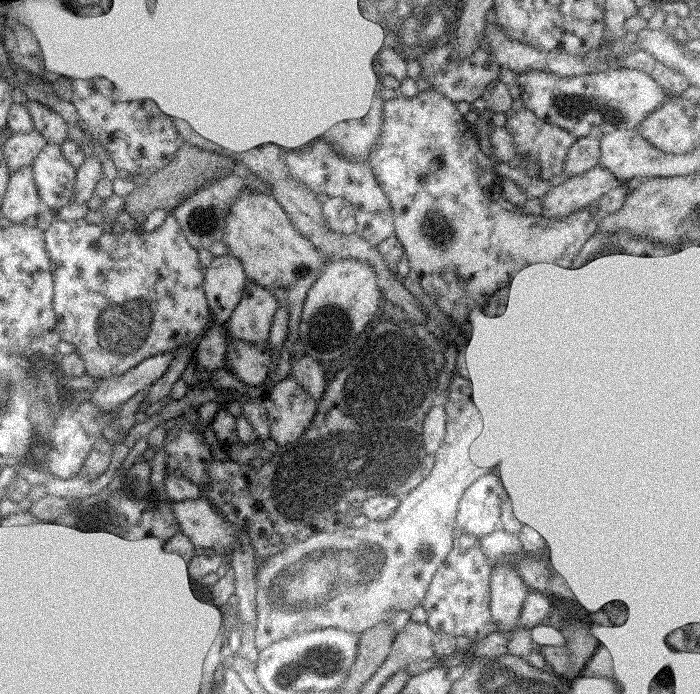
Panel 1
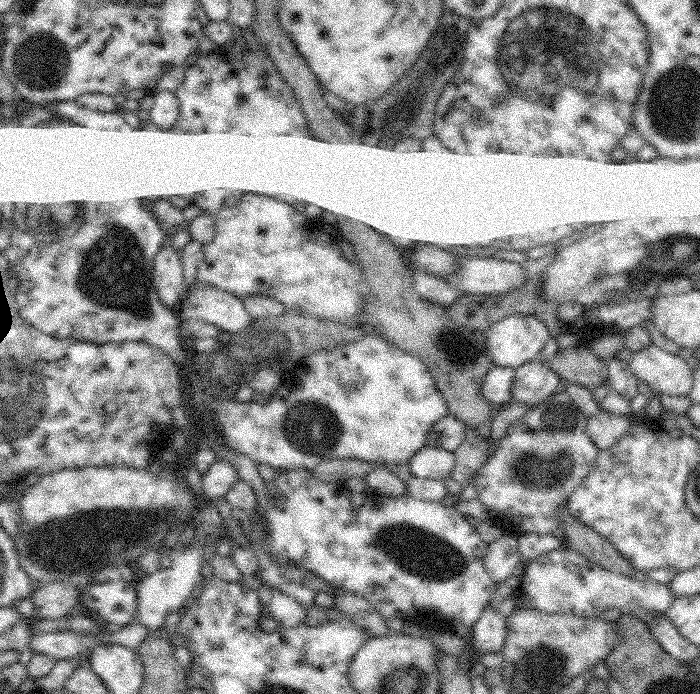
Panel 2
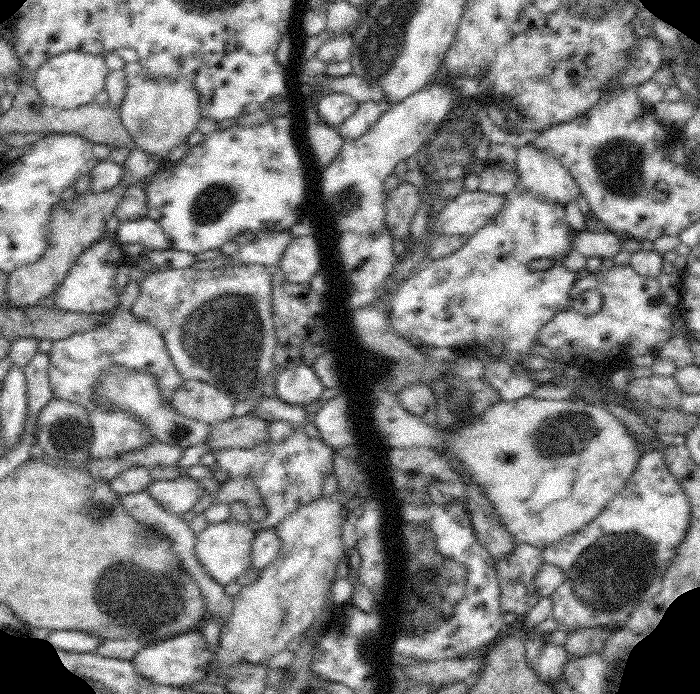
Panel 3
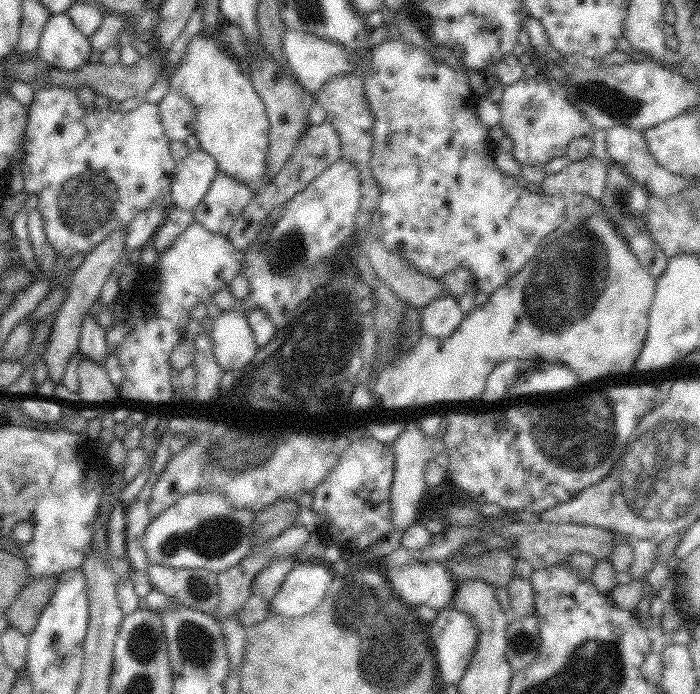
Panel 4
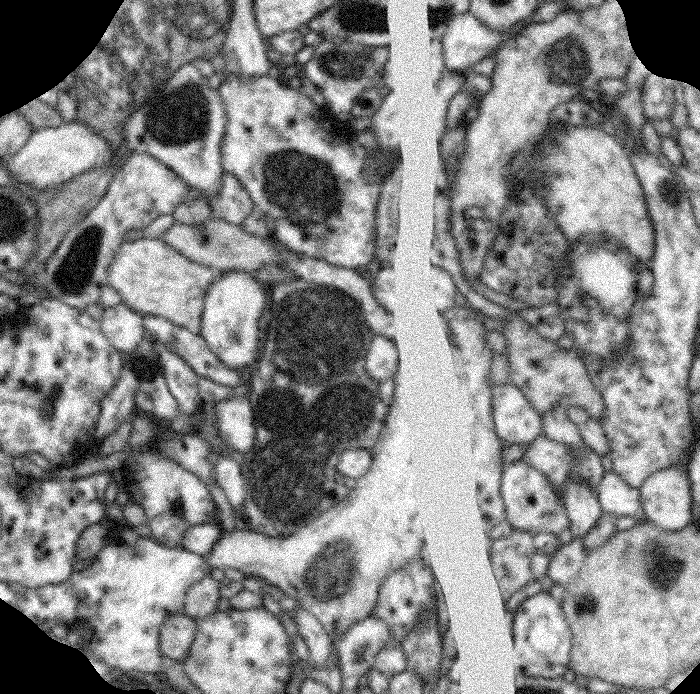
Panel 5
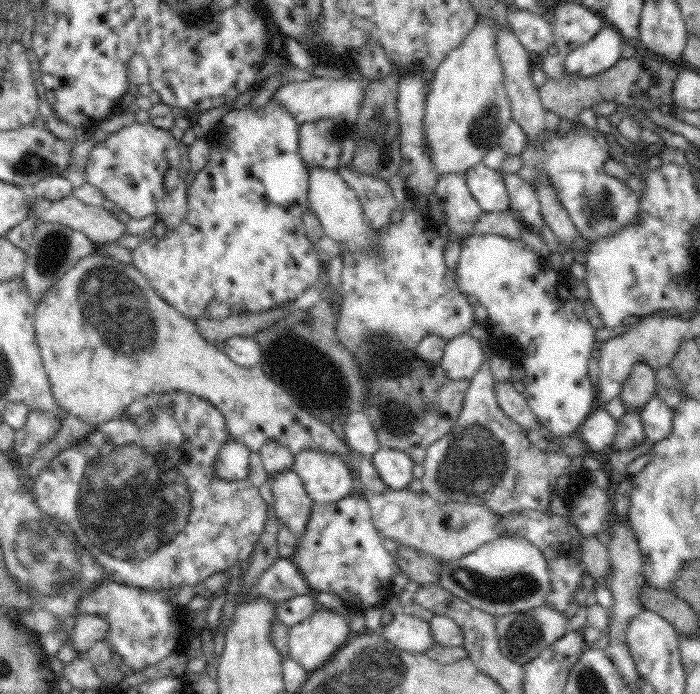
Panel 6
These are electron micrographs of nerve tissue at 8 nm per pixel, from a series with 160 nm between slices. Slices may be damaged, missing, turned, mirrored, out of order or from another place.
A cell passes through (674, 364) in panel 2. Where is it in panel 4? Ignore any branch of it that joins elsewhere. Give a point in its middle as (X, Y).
(306, 586)

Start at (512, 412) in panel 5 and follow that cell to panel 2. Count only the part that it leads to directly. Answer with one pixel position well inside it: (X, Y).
(513, 340)

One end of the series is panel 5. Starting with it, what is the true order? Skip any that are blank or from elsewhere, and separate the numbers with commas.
5, 1, 4, 6, 3, 2

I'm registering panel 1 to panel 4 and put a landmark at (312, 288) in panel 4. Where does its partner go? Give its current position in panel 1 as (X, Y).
(356, 354)

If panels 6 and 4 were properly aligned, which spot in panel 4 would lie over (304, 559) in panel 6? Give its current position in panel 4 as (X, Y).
(405, 492)

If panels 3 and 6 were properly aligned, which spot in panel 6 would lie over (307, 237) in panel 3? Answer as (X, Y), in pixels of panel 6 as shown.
(472, 344)

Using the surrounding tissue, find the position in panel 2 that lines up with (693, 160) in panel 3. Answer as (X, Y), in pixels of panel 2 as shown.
(54, 221)

